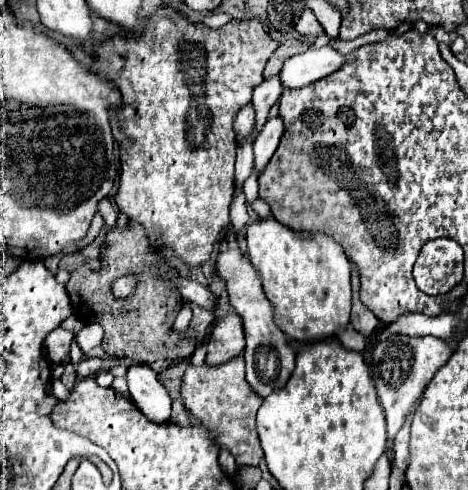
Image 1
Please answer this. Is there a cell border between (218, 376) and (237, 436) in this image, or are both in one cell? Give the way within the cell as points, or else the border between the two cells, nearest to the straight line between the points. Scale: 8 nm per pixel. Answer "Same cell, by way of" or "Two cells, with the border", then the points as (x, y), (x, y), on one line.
Same cell, by way of (214, 406), (220, 427)

